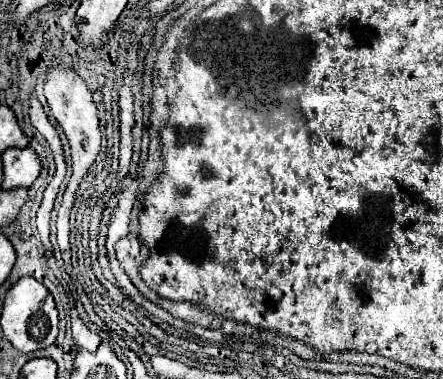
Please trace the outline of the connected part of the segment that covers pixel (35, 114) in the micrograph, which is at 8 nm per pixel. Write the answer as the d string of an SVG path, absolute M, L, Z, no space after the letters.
M30 94L28 102L30 102L30 122L32 122L32 126L46 138L46 142L48 142L52 148L62 146L62 144L60 144L60 136L58 136L56 128L52 126L52 122L48 120L48 116L46 116L40 100L36 98L36 94Z

